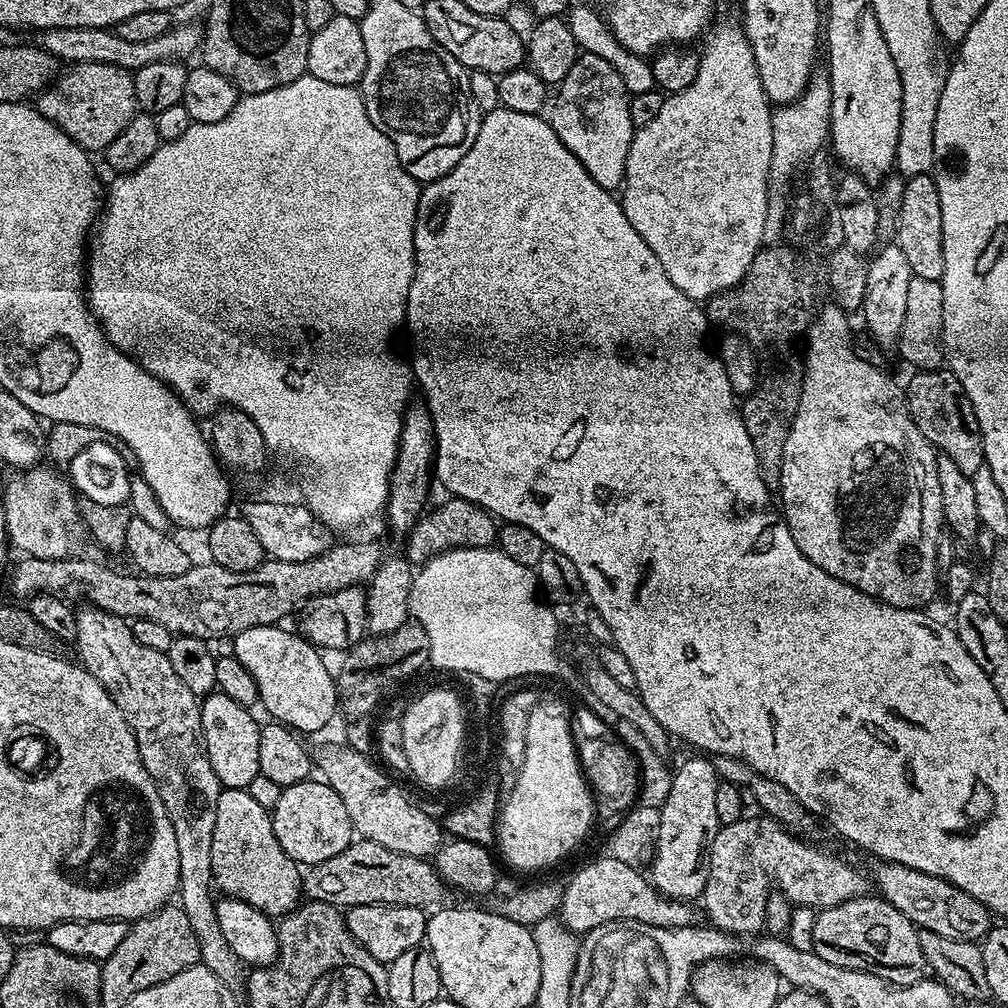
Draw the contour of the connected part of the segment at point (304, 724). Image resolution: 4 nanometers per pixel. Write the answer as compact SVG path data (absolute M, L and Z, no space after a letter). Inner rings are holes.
M256 625L244 629L231 641L231 651L238 662L253 676L259 692L259 703L273 721L287 724L297 733L320 732L337 715L338 701L334 672L324 665L315 644L303 635L295 636L284 626Z

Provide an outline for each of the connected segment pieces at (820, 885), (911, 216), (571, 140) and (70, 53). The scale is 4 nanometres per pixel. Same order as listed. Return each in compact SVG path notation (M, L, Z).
M752 814L738 822L723 825L714 838L714 846L710 846L708 881L702 897L712 919L709 920L711 927L740 938L763 933L772 879L776 879L775 887L793 905L817 910L838 906L838 902L846 902L869 891L868 876L864 877L842 857L806 841L769 815Z
M925 174L905 179L894 235L894 243L910 261L913 276L938 281L942 278L946 270L946 258L942 254L942 202L938 198L935 175Z
M582 52L557 92L552 114L548 116L552 129L598 185L611 192L617 191L623 185L626 154L635 132L631 95L622 78L600 55Z
M177 23L162 38L153 38L150 42L126 42L114 30L106 28L52 28L45 29L42 36L42 46L52 56L65 63L89 64L98 62L108 66L118 66L127 72L135 73L137 68L150 66L154 62L187 61L192 51L199 49L202 44L202 28L196 24Z

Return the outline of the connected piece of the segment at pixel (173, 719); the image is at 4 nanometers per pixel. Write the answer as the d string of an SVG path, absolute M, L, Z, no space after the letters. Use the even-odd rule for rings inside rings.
M95 606L85 607L76 612L78 634L74 647L80 651L78 660L89 674L98 678L112 701L122 710L138 742L143 765L154 779L174 826L179 854L178 902L198 938L199 961L233 992L241 991L246 984L246 966L222 935L212 887L210 852L222 785L205 748L199 697L182 682L182 678L178 678L167 652L150 650L134 638L132 625L127 619Z

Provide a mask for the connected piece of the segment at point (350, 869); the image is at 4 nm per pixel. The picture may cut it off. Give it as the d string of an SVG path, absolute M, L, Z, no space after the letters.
M363 838L342 850L342 854L334 854L334 858L326 858L326 862L311 865L303 873L302 888L308 900L334 904L341 910L363 904L389 904L428 910L439 905L439 900L446 893L440 873L427 859L398 854L394 850L386 850L386 846L378 846L378 842Z

